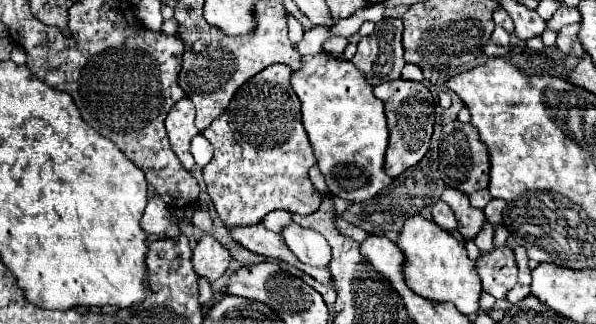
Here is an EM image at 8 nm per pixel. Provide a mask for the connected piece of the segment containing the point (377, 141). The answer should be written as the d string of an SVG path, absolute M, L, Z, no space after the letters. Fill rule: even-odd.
M319 53L301 59L301 69L293 73L291 85L301 101L303 125L329 191L335 197L349 201L365 201L391 185L393 179L385 173L385 151L389 139L387 119L383 113L383 103L373 95L373 87L365 81L365 75L361 75L361 71L357 71L351 61L339 61L325 53Z

